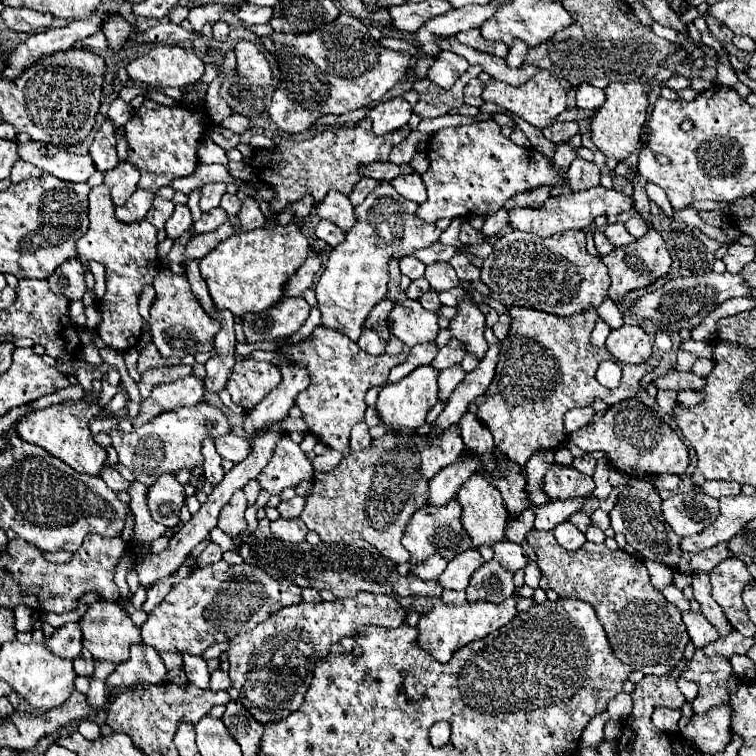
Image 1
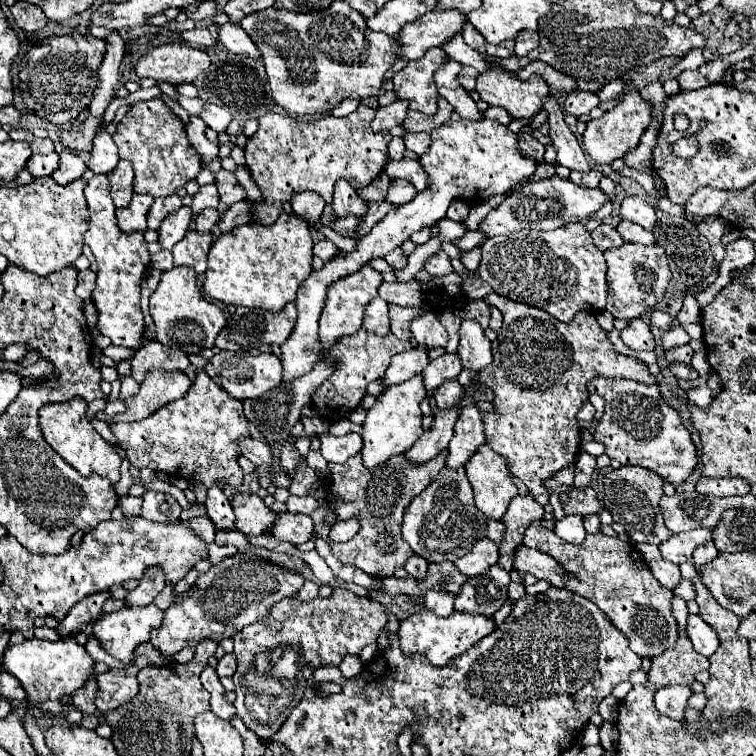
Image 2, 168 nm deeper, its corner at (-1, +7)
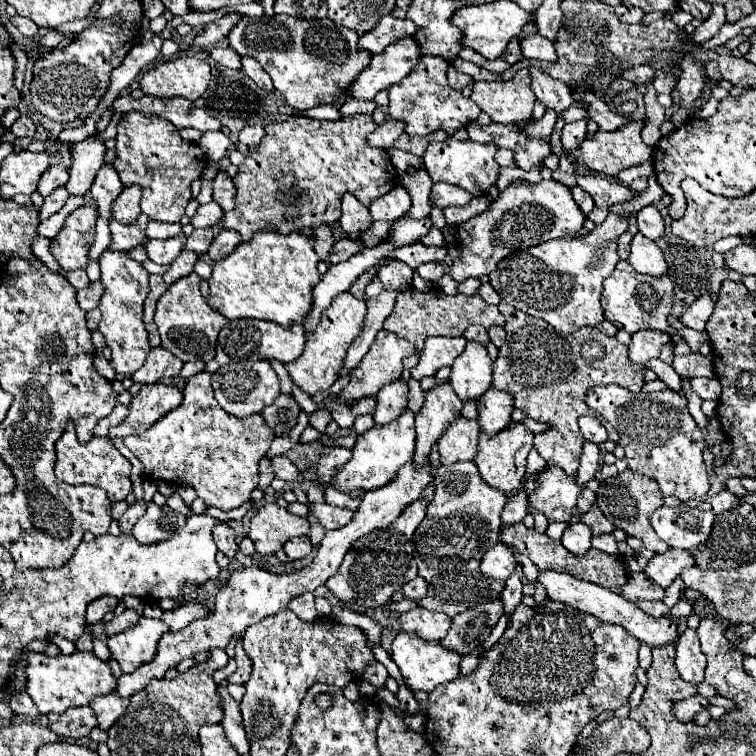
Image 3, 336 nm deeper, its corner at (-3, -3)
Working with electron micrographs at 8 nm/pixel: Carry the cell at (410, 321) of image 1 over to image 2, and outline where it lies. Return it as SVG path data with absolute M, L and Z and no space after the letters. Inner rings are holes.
M419 316L411 324L411 332L413 332L413 338L417 340L417 344L427 350L437 348L437 346L445 348L447 340L449 340L447 330L441 326L437 316Z

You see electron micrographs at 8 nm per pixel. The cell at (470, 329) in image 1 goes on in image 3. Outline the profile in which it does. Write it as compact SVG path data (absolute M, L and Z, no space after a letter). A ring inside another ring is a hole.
M467 342L463 354L459 358L455 358L455 362L451 366L449 380L451 380L451 386L455 388L455 392L461 400L481 398L491 388L491 358L489 358L485 346L479 342Z

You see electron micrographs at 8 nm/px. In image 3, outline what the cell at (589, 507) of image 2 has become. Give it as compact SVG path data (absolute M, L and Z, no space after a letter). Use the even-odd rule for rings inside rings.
M591 506L591 510L587 514L583 514L579 518L583 524L587 524L591 528L593 534L605 534L605 532L613 532L613 524L603 516L603 512L599 510L599 506Z

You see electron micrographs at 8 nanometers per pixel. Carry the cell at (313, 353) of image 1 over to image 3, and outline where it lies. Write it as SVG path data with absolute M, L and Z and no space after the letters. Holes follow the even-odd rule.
M379 330L375 342L371 344L371 350L363 356L363 360L359 362L359 366L353 370L349 386L345 386L337 394L337 402L343 404L343 406L353 406L353 402L359 400L359 398L375 396L381 386L385 386L385 384L401 378L401 374L403 374L403 358L411 356L413 352L415 352L415 348L413 348L411 342L407 342L403 338L397 338L395 334L391 334L387 330Z

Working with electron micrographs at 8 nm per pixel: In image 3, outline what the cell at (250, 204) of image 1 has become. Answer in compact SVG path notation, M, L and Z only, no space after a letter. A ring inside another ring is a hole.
M221 230L221 232L215 236L215 240L213 240L211 248L209 248L209 256L211 256L213 260L221 260L221 258L225 258L227 254L231 254L233 248L235 248L239 242L241 242L241 238L239 238L239 234L235 234L235 230Z

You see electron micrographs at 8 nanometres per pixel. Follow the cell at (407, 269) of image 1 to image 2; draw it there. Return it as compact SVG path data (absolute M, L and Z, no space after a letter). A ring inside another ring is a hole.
M397 248L397 250L393 250L393 252L389 252L387 256L385 256L385 262L391 266L391 268L405 268L405 264L407 264L407 256L403 254L403 250L401 248Z

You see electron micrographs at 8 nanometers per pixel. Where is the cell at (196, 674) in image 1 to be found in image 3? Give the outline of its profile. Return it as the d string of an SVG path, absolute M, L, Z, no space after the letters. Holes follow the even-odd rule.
M217 686L217 690L219 690L221 706L223 706L223 720L219 724L225 728L227 740L233 744L233 748L239 754L247 754L249 752L249 742L247 742L245 732L243 732L243 718L241 718L239 704L229 696L229 692L223 686Z

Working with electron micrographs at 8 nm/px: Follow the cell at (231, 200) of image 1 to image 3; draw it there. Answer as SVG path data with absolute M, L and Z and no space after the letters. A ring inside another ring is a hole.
M219 172L213 180L213 200L225 210L233 210L235 208L235 184L233 178L225 172Z

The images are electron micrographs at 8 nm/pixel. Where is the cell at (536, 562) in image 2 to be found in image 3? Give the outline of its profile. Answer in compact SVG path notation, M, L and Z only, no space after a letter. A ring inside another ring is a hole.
M541 570L539 572L539 578L537 578L539 584L545 586L547 590L547 596L555 602L561 602L561 604L569 604L573 608L579 608L587 614L593 614L597 616L599 620L603 622L611 622L611 624L619 624L623 626L631 636L635 636L637 640L645 642L647 646L661 646L661 644L667 644L671 642L673 638L677 638L677 622L675 620L669 620L669 618L651 618L649 614L645 614L641 608L637 608L633 602L625 600L623 596L607 590L607 588L599 588L599 584L591 584L591 582L585 582L585 580L579 580L571 574L565 574L565 572L555 572L555 570Z

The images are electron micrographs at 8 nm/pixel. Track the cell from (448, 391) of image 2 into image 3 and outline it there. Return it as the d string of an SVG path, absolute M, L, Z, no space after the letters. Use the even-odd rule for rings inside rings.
M465 416L455 418L455 422L451 422L451 426L447 426L447 430L443 432L443 438L439 438L441 464L473 460L477 452L477 436L477 420L469 420Z

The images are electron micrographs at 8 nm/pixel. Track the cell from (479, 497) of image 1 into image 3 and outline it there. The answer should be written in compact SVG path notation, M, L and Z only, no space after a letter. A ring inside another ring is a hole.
M513 424L511 428L499 432L497 436L489 438L485 434L479 434L479 454L475 456L475 466L479 470L479 476L483 482L487 482L491 488L501 490L507 498L519 494L521 480L525 476L527 466L527 454L533 448L533 434L523 424Z

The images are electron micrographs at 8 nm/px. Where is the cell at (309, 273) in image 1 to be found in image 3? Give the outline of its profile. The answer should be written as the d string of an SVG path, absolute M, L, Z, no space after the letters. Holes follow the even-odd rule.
M343 238L339 242L333 244L331 248L331 254L329 254L329 262L331 264L337 264L337 262L343 262L343 260L349 260L353 254L357 254L363 246L357 242L357 240L349 240L349 238Z

